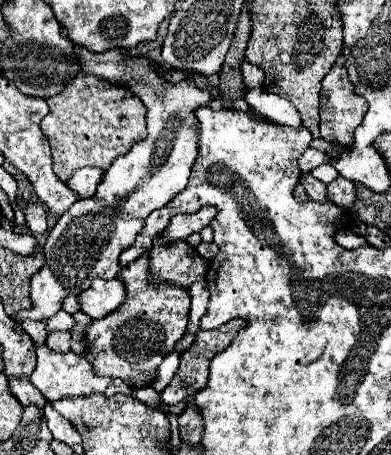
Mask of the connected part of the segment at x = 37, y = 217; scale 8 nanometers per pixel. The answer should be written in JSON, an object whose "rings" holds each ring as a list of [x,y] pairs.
{"rings":[[[29,202],[25,206],[25,220],[27,220],[27,228],[33,232],[33,234],[45,234],[49,230],[47,226],[47,208],[41,204],[41,202]]]}

